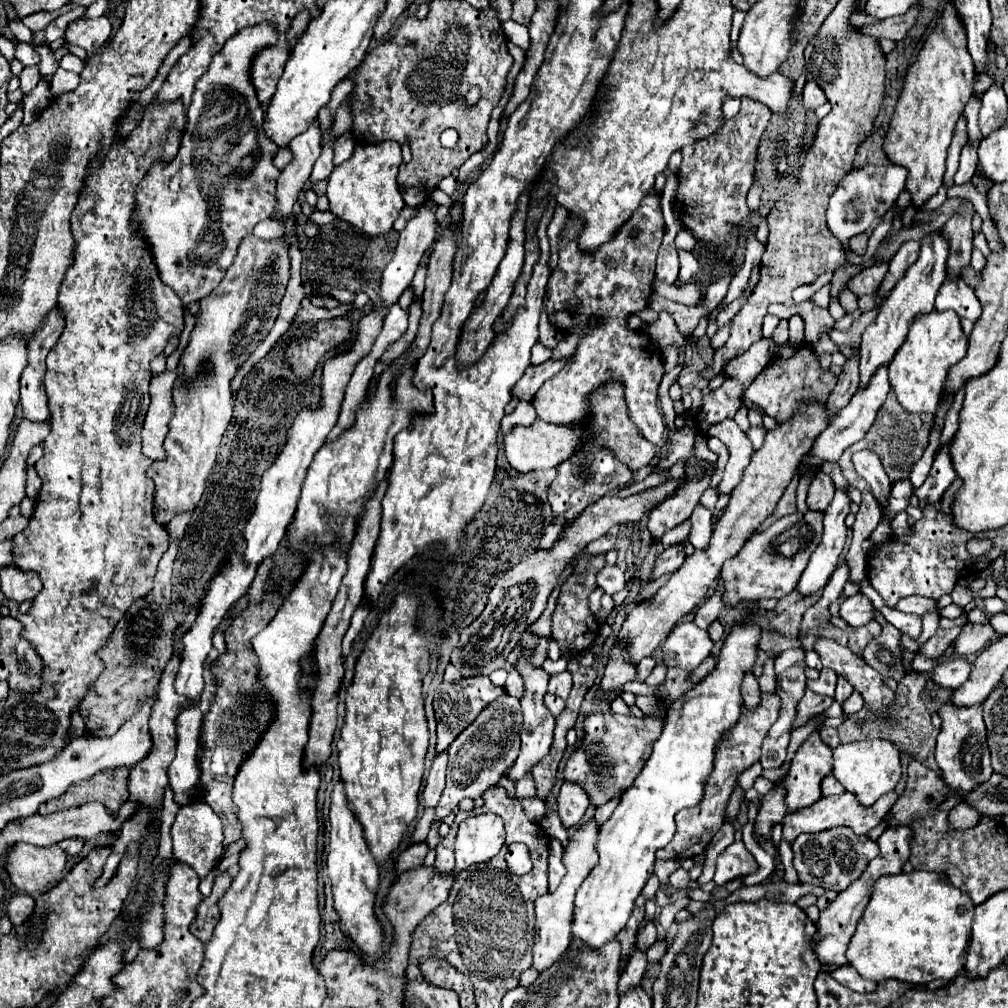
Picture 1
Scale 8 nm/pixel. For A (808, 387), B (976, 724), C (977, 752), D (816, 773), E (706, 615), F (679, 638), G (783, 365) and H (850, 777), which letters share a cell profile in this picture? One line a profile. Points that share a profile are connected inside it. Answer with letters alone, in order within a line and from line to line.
A G
B C
D
E
F
H

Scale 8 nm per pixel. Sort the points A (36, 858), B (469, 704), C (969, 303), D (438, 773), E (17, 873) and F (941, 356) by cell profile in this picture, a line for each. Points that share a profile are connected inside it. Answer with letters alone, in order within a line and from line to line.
A E
B
C
D
F

